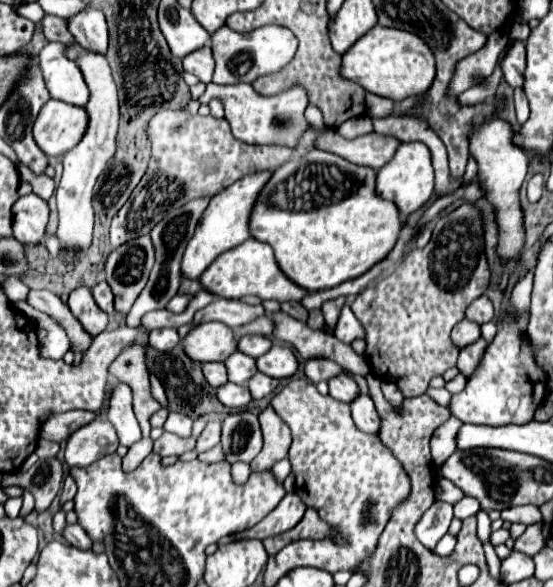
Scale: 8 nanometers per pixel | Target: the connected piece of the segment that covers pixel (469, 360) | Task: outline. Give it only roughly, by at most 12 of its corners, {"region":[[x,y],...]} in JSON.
{"region":[[483,338],[461,348],[457,368],[471,376],[487,342]]}

